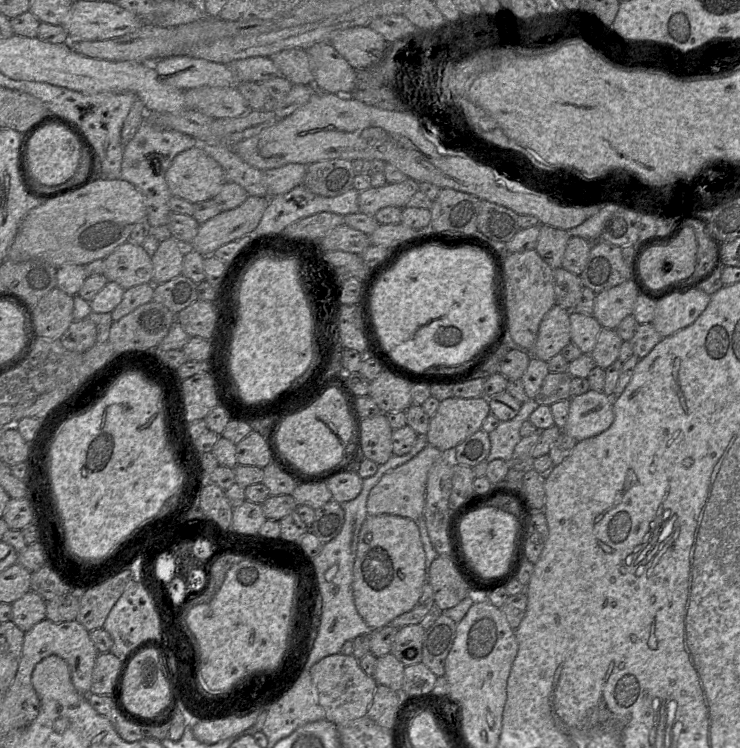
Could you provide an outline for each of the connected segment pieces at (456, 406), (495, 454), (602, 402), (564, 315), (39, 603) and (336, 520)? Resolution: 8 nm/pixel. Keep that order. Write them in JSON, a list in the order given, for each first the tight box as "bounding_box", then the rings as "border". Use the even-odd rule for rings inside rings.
[{"bounding_box":[427,396,490,453],"border":[[[453,396],[442,400],[430,418],[427,443],[442,452],[452,453],[459,443],[482,428],[489,413],[490,406],[485,396]]]},{"bounding_box":[486,399,539,462],"border":[[[535,399],[522,403],[518,414],[508,421],[500,421],[498,427],[489,433],[490,452],[486,457],[488,462],[500,458],[510,461],[514,448],[521,440],[520,428],[524,421],[529,419],[531,413],[539,406]]]},{"bounding_box":[562,389,613,441],"border":[[[589,389],[571,397],[562,431],[580,441],[602,433],[613,421],[613,397],[603,391]]]},{"bounding_box":[530,304,571,361],"border":[[[555,304],[543,317],[538,330],[536,342],[530,350],[531,357],[548,361],[551,357],[560,353],[561,350],[571,342],[570,332],[570,312],[569,310]]]},{"bounding_box":[11,592,46,633],"border":[[[27,592],[11,606],[11,621],[24,633],[46,619],[46,601],[35,592]]]},{"bounding_box":[309,499,343,544],"border":[[[332,499],[315,510],[315,519],[309,530],[325,544],[340,533],[343,524],[343,506]]]}]

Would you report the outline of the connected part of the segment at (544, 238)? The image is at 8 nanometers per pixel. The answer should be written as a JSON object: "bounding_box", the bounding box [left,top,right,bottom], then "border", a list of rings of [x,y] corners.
{"bounding_box":[535,225,570,268],"border":[[[541,225],[535,250],[551,268],[560,268],[570,237],[567,230]]]}

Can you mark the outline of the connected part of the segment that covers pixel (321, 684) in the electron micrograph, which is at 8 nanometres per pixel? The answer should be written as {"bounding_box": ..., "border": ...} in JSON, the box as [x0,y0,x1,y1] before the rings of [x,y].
{"bounding_box":[310,653,378,724],"border":[[[338,653],[326,656],[312,666],[310,674],[328,721],[346,724],[366,716],[378,684],[361,669],[359,660],[354,655]]]}

